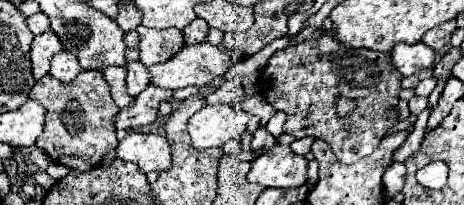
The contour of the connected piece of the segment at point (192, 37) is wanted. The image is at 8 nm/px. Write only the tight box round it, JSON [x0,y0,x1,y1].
[183,19,209,45]

